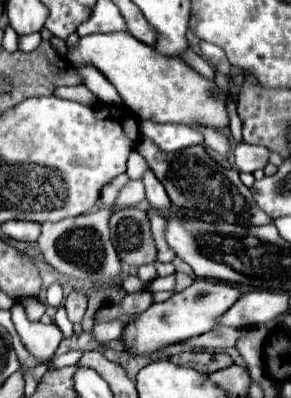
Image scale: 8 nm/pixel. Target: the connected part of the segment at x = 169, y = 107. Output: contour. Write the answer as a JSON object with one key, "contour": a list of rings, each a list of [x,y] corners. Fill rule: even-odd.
{"contour":[[[126,32],[114,34],[94,34],[80,38],[78,46],[68,52],[68,62],[72,66],[92,64],[96,66],[118,90],[122,102],[140,118],[152,122],[180,122],[180,124],[200,124],[216,130],[226,130],[230,126],[230,116],[226,100],[230,94],[216,86],[212,80],[204,78],[182,58],[168,58],[160,54],[154,46],[138,42]]]}

